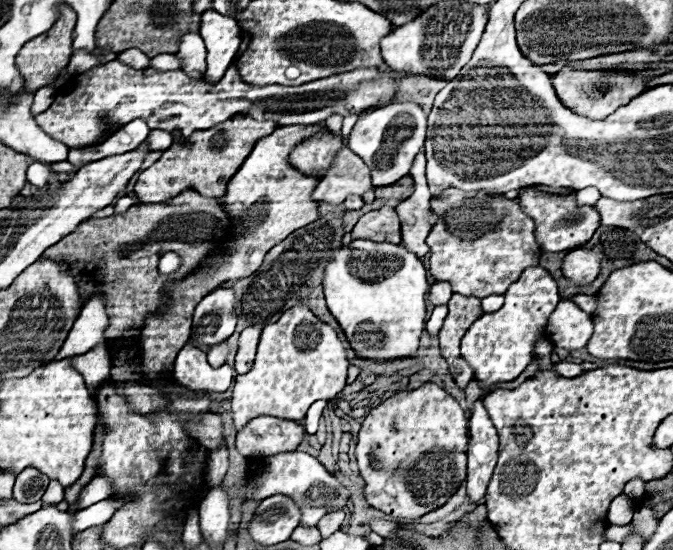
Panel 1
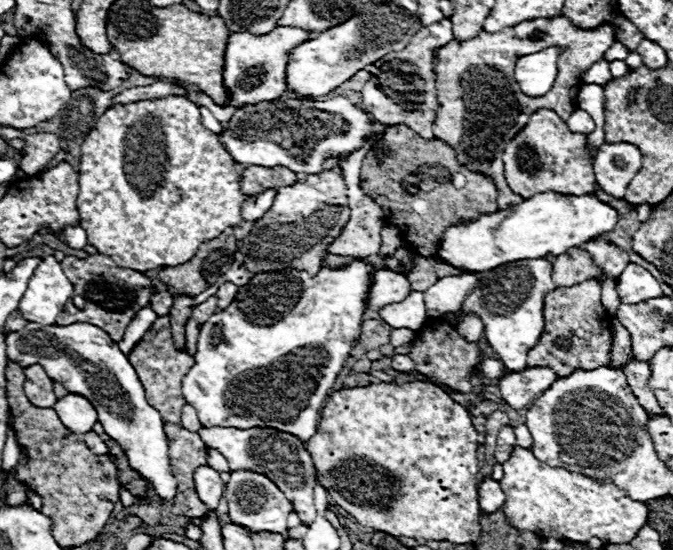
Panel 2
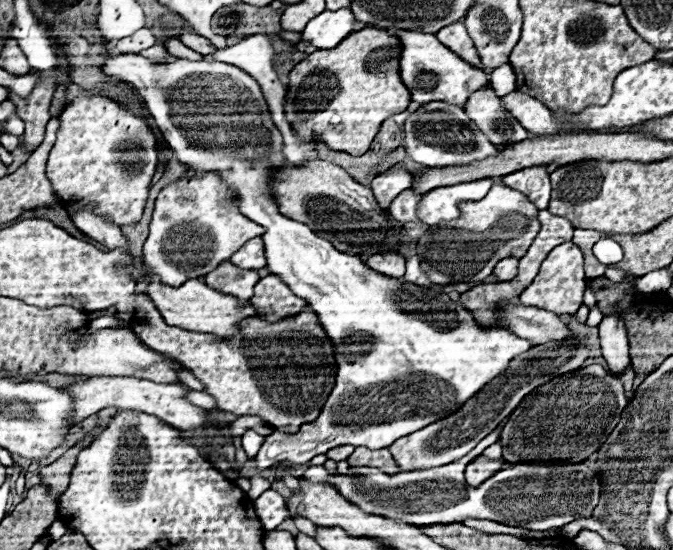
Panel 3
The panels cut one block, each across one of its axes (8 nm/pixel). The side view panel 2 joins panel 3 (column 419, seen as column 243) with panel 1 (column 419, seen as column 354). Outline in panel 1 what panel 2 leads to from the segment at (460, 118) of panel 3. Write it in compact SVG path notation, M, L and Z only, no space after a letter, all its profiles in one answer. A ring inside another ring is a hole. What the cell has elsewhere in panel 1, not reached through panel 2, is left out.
M392 102L384 108L376 108L354 124L348 146L370 168L374 186L392 186L410 172L414 156L424 148L426 138L426 114L416 102Z

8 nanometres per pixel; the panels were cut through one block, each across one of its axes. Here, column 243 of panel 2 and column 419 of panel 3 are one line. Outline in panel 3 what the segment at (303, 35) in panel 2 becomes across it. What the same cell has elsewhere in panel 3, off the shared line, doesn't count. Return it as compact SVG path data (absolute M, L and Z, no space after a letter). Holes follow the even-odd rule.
M392 30L402 42L402 58L400 58L400 74L406 88L412 94L412 100L418 104L428 102L448 102L448 104L464 104L472 92L478 92L488 84L488 74L464 62L452 50L438 42L434 34L414 32L414 30Z

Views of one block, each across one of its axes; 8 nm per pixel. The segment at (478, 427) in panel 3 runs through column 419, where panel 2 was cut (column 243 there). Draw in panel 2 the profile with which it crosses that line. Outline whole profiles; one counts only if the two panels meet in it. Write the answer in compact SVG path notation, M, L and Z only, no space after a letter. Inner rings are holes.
M200 428L198 434L208 444L208 448L218 450L226 460L230 470L252 470L258 474L268 476L282 492L284 496L294 504L294 512L304 524L312 524L316 518L314 508L314 486L316 486L316 468L314 460L304 448L302 440L296 436L290 436L286 432L278 432L274 428L250 428L250 430L238 430L238 428Z

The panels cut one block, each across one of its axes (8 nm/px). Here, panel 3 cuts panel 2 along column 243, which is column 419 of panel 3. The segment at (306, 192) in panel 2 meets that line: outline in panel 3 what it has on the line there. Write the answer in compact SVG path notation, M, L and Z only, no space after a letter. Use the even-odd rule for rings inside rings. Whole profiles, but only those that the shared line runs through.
M494 184L478 202L462 202L460 212L456 222L438 224L430 234L418 238L416 252L424 260L422 268L436 284L484 280L500 260L508 256L524 256L540 228L536 206L522 192L504 184ZM430 242L434 242L434 246L430 246Z

